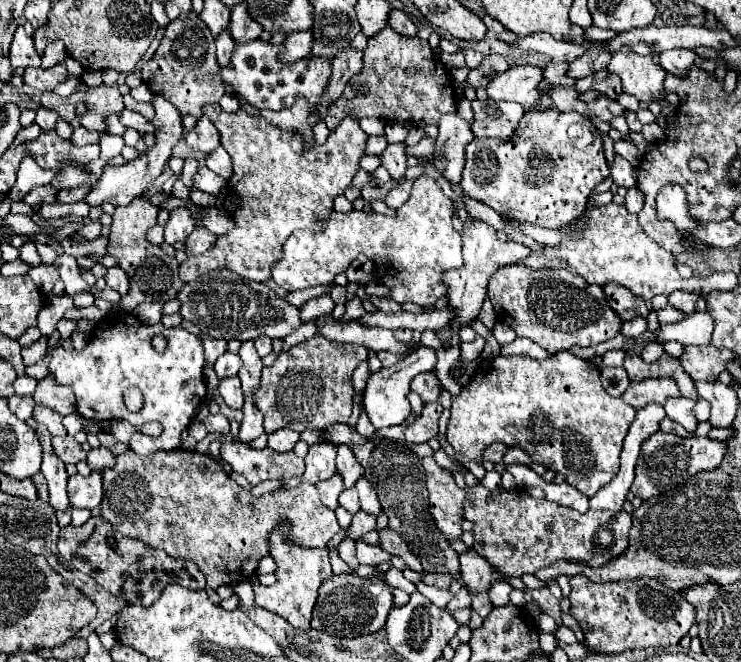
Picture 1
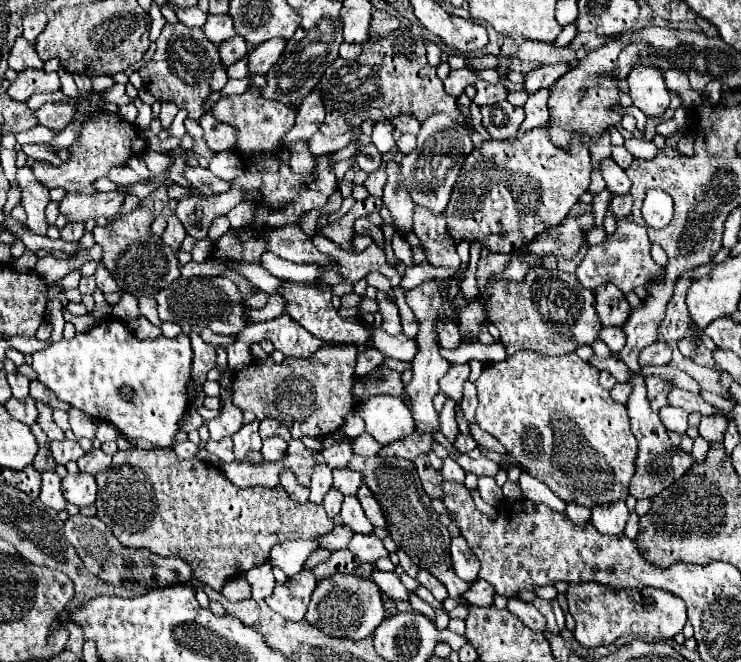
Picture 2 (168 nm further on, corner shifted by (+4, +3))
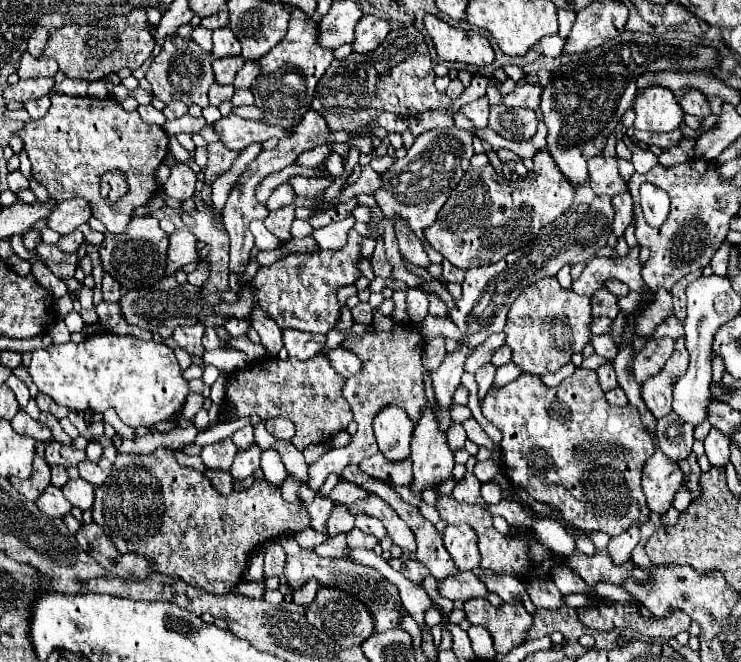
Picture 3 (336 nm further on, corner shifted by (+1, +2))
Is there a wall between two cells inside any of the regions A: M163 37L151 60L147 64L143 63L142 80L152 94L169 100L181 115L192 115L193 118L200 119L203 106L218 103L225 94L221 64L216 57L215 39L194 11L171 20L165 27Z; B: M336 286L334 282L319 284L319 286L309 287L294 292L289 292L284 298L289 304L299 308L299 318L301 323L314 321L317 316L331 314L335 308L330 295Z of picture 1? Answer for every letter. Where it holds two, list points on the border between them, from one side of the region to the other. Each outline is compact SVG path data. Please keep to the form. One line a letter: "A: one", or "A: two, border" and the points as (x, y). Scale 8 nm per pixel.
A: one
B: two, border (329, 294), (314, 296), (299, 309)

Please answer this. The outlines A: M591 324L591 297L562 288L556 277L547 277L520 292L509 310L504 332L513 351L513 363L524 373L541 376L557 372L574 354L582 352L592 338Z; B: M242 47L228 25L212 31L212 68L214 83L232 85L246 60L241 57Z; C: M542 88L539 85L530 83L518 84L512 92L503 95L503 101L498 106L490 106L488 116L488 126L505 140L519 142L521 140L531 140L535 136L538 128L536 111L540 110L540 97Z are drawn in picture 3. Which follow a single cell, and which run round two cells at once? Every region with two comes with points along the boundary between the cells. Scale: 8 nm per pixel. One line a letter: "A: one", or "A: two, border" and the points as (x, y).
A: one
B: two, border (240, 55), (226, 56), (213, 58)
C: two, border (502, 104), (509, 107), (530, 108), (535, 111)

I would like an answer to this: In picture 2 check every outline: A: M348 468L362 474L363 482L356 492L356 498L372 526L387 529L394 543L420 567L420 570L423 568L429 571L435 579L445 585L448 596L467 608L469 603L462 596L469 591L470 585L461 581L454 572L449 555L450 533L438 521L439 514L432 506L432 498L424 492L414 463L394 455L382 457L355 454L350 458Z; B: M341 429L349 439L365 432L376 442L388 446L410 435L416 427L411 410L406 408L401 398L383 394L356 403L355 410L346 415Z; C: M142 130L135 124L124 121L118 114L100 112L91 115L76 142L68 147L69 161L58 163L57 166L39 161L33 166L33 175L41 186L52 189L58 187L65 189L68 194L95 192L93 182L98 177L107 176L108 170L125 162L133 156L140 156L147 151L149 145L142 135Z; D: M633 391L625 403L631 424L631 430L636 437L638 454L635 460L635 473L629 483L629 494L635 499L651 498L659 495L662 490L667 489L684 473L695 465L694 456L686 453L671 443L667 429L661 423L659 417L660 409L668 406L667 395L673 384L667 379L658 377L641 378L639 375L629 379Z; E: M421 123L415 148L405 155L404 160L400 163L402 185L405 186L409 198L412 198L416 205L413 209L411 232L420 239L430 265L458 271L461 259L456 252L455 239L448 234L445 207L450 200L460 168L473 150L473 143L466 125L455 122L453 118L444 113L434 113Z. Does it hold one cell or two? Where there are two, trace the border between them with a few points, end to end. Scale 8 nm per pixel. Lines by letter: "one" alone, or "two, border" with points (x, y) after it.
A: two, border (362, 482), (378, 503), (384, 517), (385, 528)
B: two, border (356, 410), (363, 421), (365, 431)
C: one
D: two, border (645, 380), (647, 402), (653, 410), (658, 412)
E: two, border (416, 205), (430, 209), (434, 213), (444, 212)

